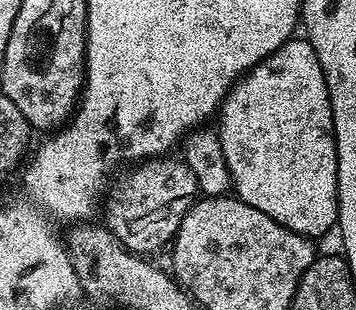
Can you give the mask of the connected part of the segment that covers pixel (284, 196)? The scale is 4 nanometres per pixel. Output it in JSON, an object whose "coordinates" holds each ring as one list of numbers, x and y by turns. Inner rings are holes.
{"coordinates":[[289,39,282,47,247,70,218,105,218,146,231,177,231,188,241,201,270,215,282,227,317,239,337,224,338,155,332,134,332,108,318,55,306,39]]}

